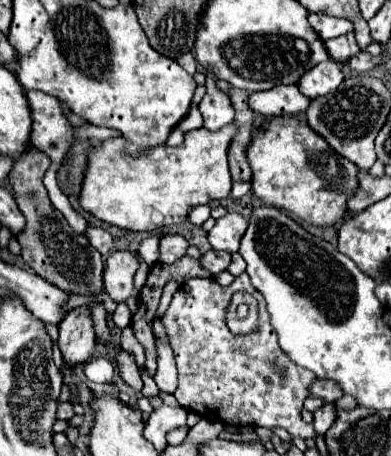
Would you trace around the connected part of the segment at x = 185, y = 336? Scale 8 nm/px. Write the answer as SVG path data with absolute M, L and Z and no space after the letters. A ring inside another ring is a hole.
M240 273L230 287L218 285L214 279L202 279L194 277L180 285L180 289L174 293L172 303L168 311L162 317L166 331L170 335L170 345L174 349L174 359L178 367L178 389L174 393L176 401L180 407L200 413L204 419L212 419L224 425L232 427L282 427L286 429L292 437L302 437L302 439L314 439L316 431L310 423L302 421L302 403L308 397L308 385L314 381L312 371L298 367L292 363L286 353L278 347L278 335L270 325L268 313L266 313L266 303L264 297L252 287L248 273ZM238 291L246 291L258 299L258 327L252 333L244 335L234 335L228 325L226 325L226 313L228 305L232 301L232 295Z

